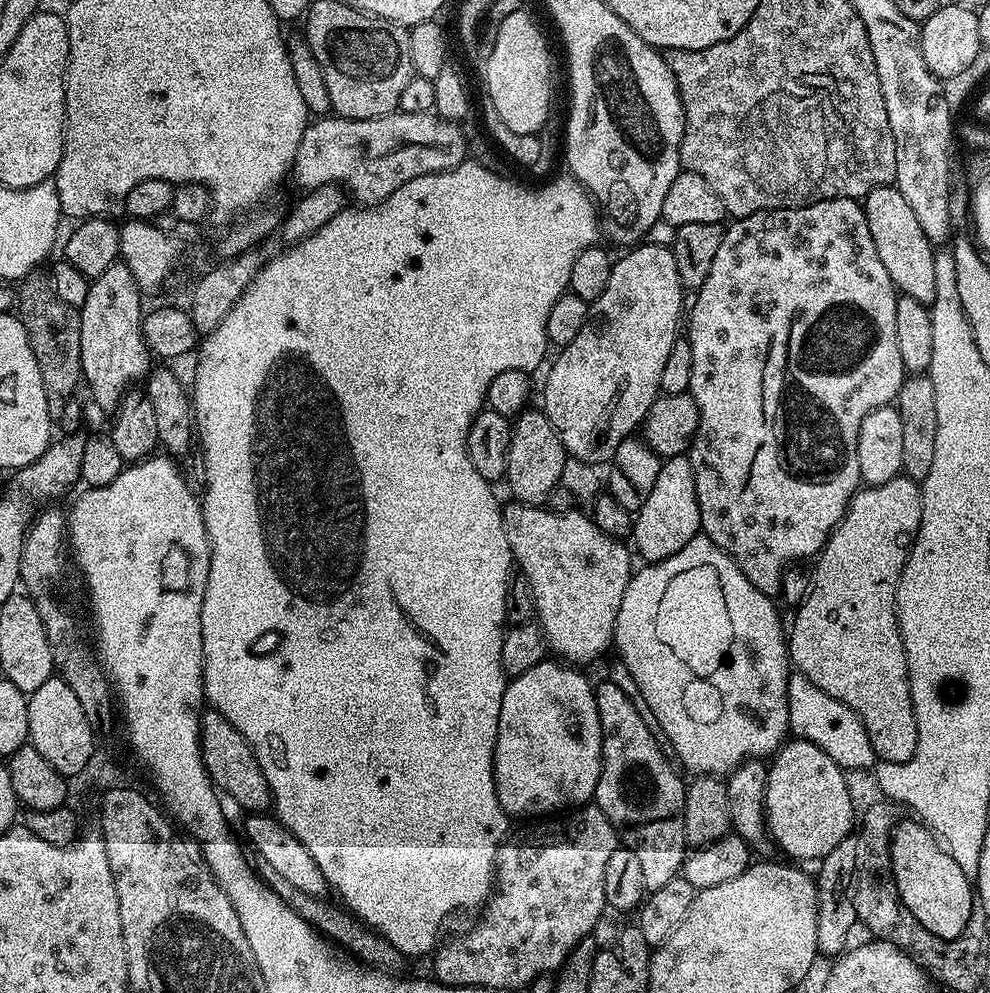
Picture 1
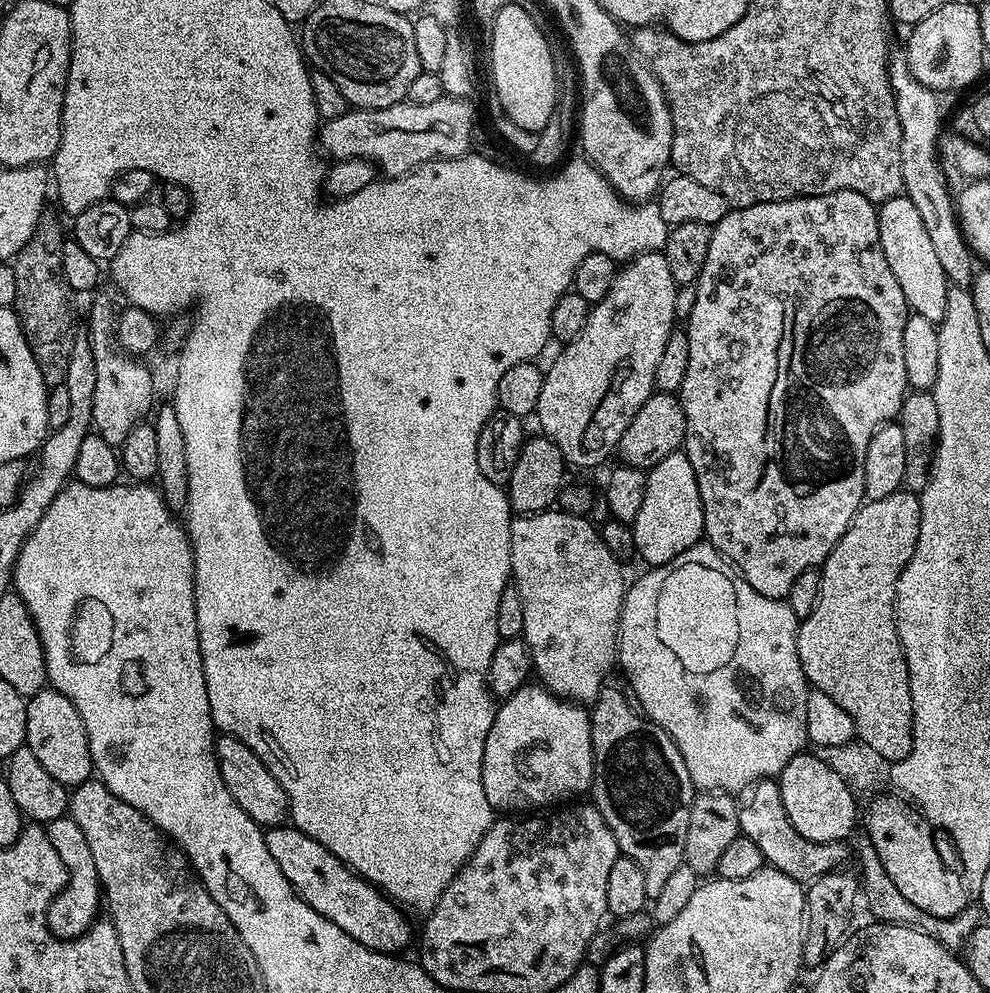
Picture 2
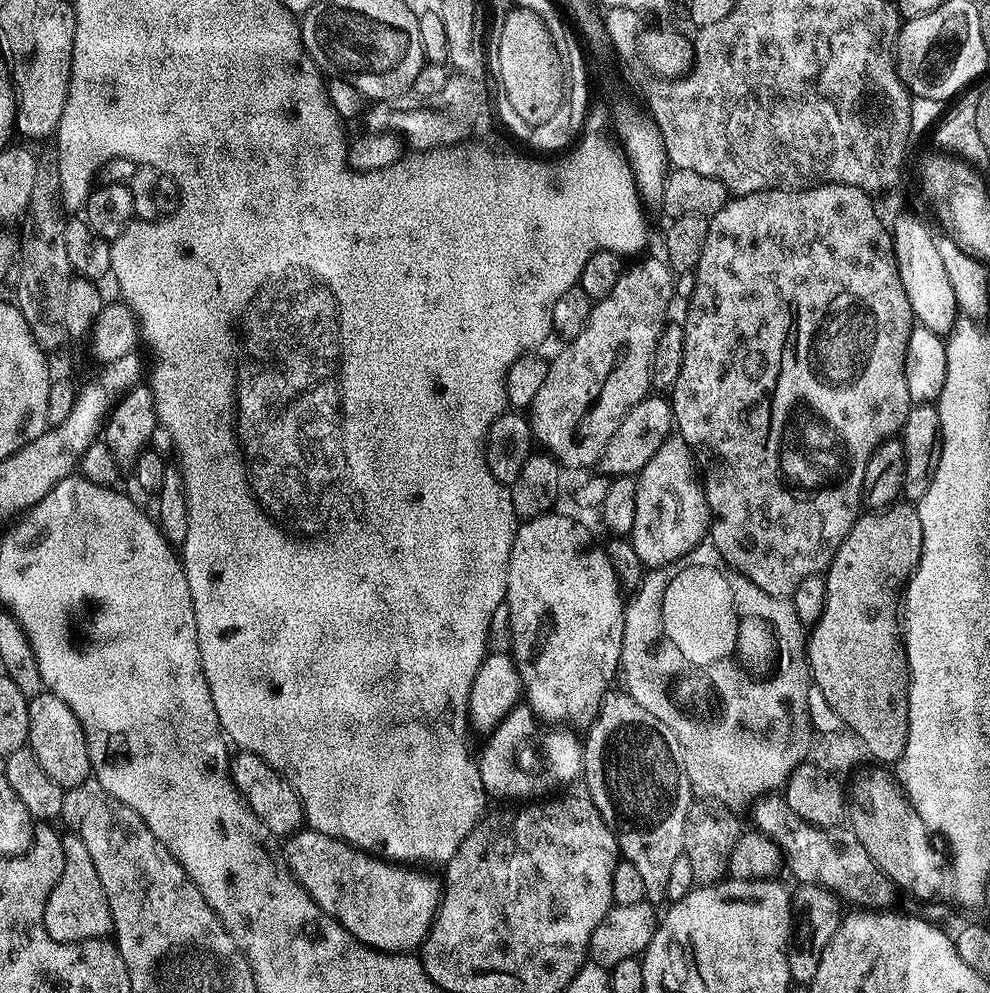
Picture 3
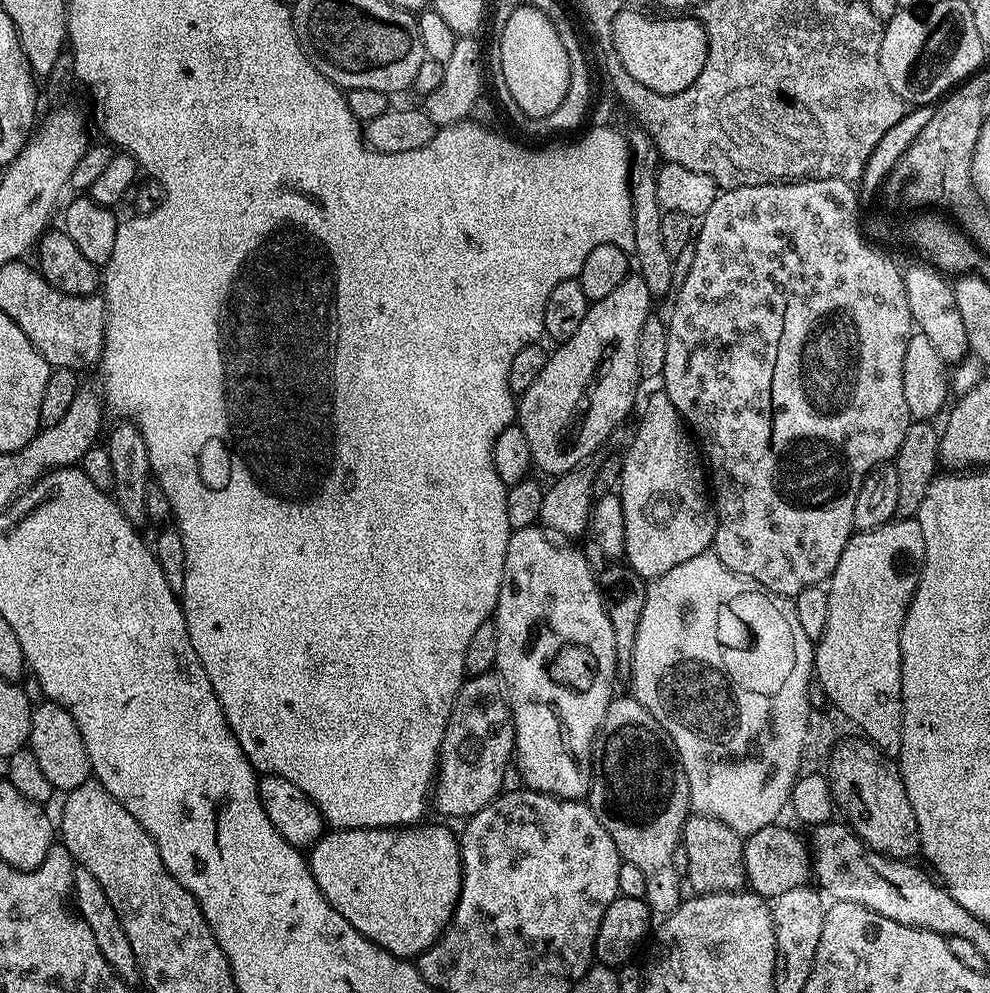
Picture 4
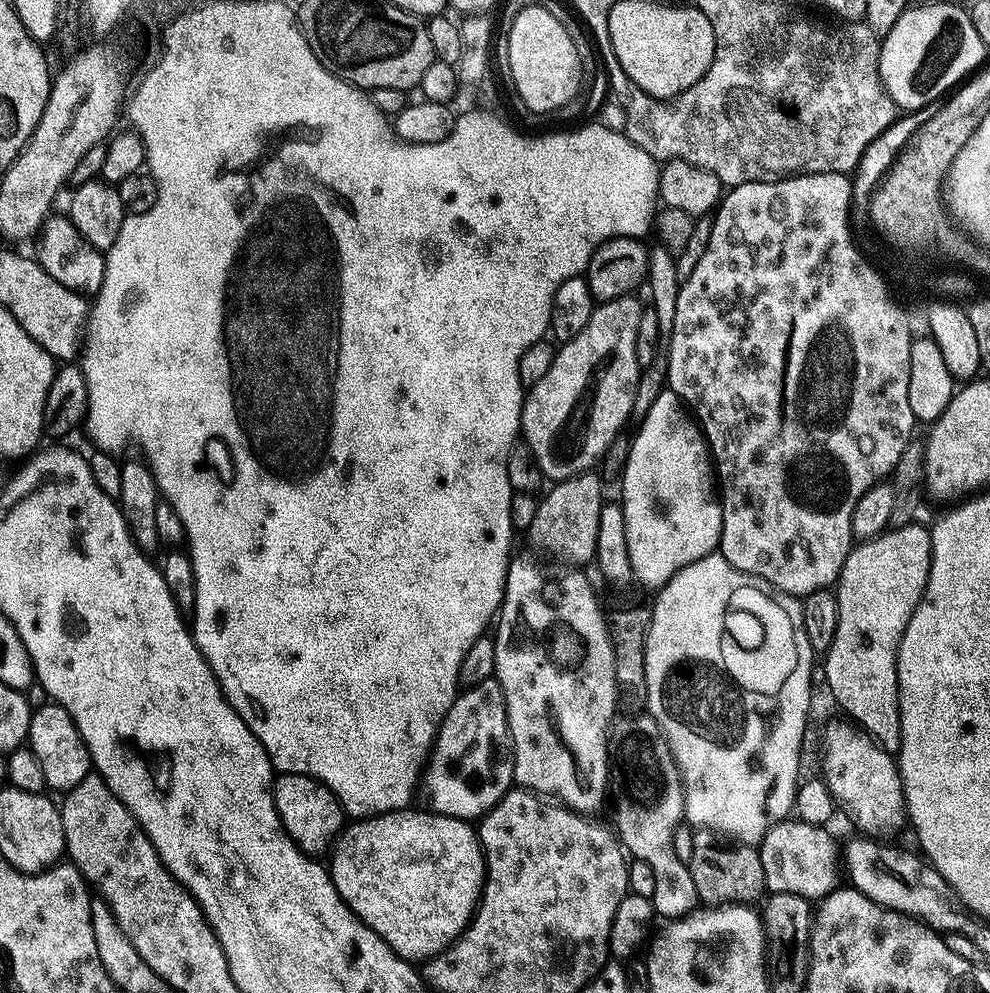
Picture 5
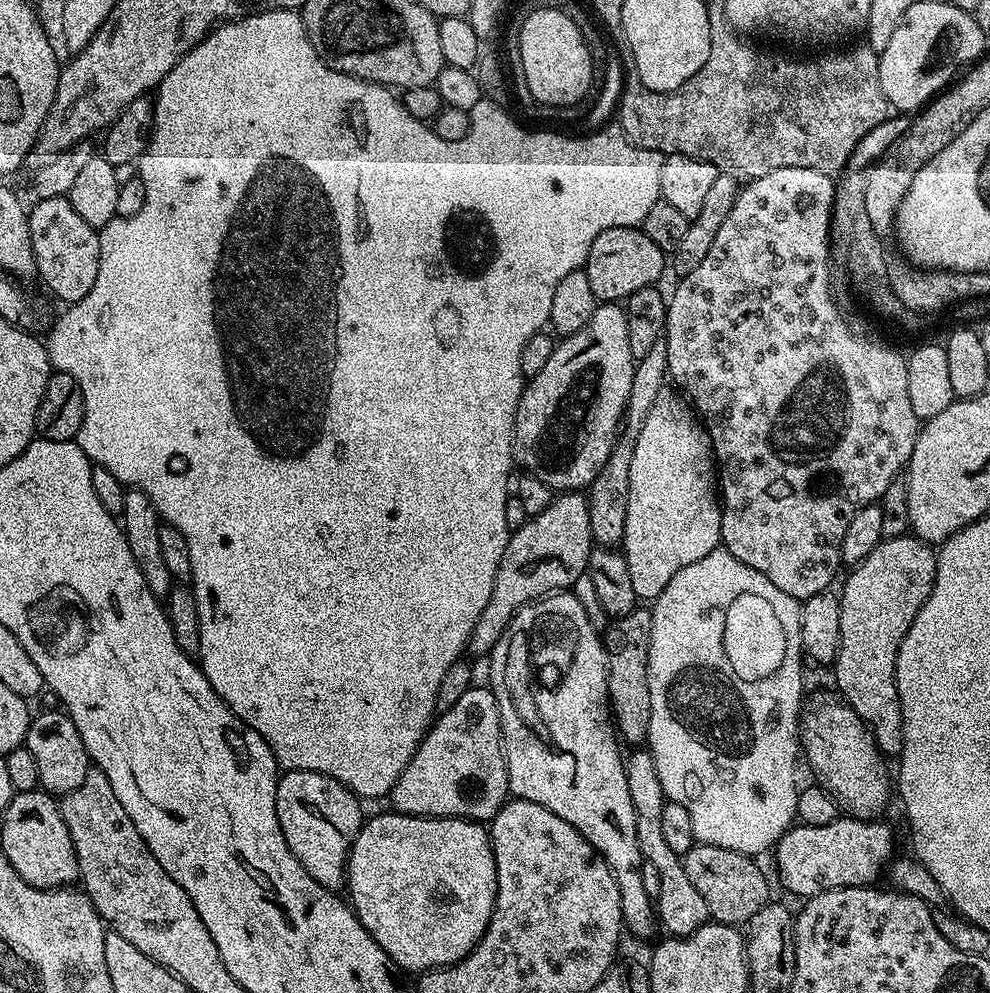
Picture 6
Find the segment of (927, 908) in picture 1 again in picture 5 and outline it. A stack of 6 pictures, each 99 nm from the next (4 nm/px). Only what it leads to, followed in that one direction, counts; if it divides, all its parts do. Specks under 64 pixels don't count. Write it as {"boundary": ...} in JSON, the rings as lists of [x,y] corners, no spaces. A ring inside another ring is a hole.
{"boundary":[[[847,719],[832,720],[824,728],[824,733],[818,739],[818,755],[820,757],[819,775],[824,785],[830,790],[833,801],[840,804],[852,815],[852,824],[857,833],[868,838],[892,838],[900,827],[906,824],[906,809],[904,806],[904,787],[900,781],[900,770],[893,753],[880,747],[863,728]]]}

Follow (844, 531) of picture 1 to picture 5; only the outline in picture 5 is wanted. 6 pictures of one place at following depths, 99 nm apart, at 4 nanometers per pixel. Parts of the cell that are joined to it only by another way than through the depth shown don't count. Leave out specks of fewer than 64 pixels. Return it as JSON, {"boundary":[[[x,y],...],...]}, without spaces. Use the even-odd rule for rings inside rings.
{"boundary":[[[913,522],[901,528],[888,528],[880,536],[875,536],[872,540],[865,540],[857,543],[852,551],[848,553],[846,562],[840,571],[840,578],[834,585],[836,601],[838,602],[838,630],[834,630],[834,642],[830,650],[823,657],[824,660],[824,680],[828,683],[828,688],[832,691],[832,696],[836,699],[836,704],[841,708],[843,715],[849,721],[855,722],[863,728],[880,747],[893,754],[900,751],[900,703],[898,702],[898,674],[896,673],[896,655],[898,646],[902,642],[902,634],[914,614],[914,610],[920,605],[922,594],[926,590],[926,582],[930,574],[932,565],[932,533],[927,527],[923,528],[920,522]]]}

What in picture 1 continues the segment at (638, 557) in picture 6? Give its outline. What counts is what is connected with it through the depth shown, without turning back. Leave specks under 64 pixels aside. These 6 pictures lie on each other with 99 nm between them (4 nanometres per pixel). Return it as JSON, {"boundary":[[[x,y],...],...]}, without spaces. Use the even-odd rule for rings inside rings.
{"boundary":[[[687,455],[667,457],[658,470],[658,482],[654,482],[650,498],[646,498],[639,512],[635,513],[631,539],[636,540],[641,561],[655,562],[678,554],[678,550],[682,550],[682,546],[700,531],[700,507],[692,461]]]}

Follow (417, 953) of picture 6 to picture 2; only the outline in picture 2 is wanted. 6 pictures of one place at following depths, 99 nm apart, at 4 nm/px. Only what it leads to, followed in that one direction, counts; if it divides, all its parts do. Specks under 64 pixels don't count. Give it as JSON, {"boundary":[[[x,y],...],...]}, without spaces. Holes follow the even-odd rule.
{"boundary":[[[295,826],[269,828],[265,831],[264,841],[266,850],[270,850],[270,858],[278,862],[278,870],[282,870],[293,890],[310,906],[314,906],[318,914],[330,918],[334,926],[346,930],[350,938],[362,942],[362,946],[370,950],[389,954],[403,953],[403,948],[411,940],[413,943],[414,932],[412,936],[412,928],[396,901],[389,900],[376,885],[362,879],[347,864],[330,854],[322,842],[310,838]]]}

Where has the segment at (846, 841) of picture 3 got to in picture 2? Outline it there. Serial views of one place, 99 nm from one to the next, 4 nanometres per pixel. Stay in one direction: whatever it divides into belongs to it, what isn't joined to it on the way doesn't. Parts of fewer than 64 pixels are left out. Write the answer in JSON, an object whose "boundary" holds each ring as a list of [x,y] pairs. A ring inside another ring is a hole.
{"boundary":[[[775,779],[757,780],[738,804],[738,822],[740,831],[754,846],[758,846],[761,857],[771,867],[777,868],[782,874],[801,882],[811,882],[817,876],[825,876],[828,872],[835,872],[847,856],[850,848],[847,843],[835,840],[829,844],[810,842],[794,830],[786,810],[782,806],[780,785]]]}

